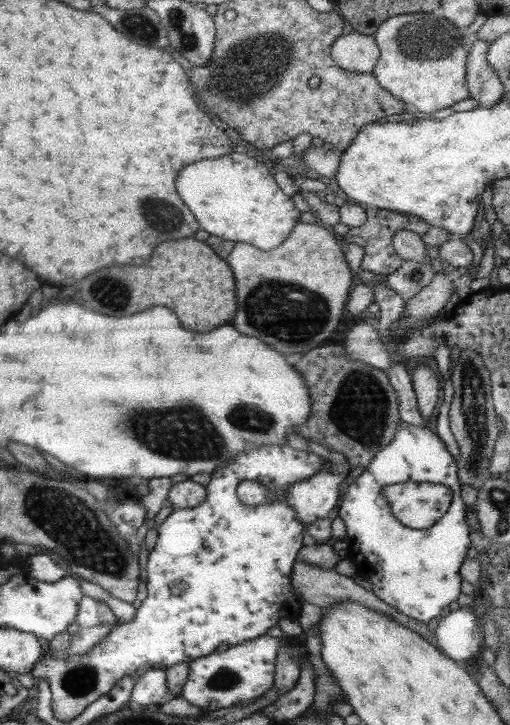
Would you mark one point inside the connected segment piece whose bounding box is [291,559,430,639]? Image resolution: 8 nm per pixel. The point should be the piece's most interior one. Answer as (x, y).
(323, 587)

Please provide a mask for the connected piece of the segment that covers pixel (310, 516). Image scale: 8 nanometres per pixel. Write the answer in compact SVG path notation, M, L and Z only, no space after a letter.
M306 440L306 442L308 442L308 446L310 446L310 450L314 454L325 458L325 460L329 460L332 468L329 468L330 472L322 470L322 472L318 472L316 475L295 482L287 492L281 494L291 504L291 507L295 510L297 520L300 519L304 528L312 524L312 522L316 522L316 520L326 518L334 508L339 509L340 484L346 480L346 477L352 471L350 465L348 465L347 458L343 454L336 452L333 448L329 448L325 444L318 446L313 440L312 442Z

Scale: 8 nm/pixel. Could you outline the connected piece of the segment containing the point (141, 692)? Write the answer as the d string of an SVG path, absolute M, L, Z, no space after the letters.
M152 668L146 670L136 680L130 699L128 699L128 703L130 704L124 705L124 708L131 707L132 703L137 703L142 708L157 708L174 698L178 698L178 696L168 693L166 672Z

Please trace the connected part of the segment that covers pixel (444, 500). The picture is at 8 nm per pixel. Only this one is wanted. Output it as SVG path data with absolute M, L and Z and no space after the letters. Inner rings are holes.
M414 481L385 486L383 497L388 501L392 514L404 526L420 530L436 524L446 514L453 500L453 494L447 486Z

